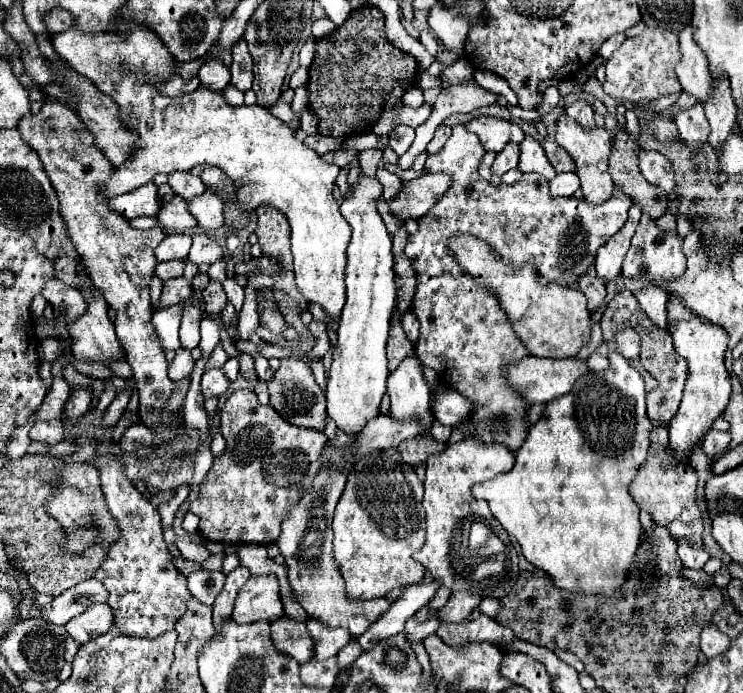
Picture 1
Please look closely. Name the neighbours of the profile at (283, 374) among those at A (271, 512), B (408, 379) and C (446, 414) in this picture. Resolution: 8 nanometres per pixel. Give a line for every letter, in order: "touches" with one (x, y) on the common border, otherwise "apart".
A: touches (290, 422)
B: apart
C: apart

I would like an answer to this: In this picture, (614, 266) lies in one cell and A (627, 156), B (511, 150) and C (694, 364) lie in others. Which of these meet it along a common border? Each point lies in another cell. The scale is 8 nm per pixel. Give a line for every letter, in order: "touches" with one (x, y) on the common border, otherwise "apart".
A: touches (641, 205)
B: apart
C: apart

